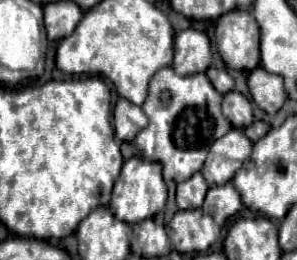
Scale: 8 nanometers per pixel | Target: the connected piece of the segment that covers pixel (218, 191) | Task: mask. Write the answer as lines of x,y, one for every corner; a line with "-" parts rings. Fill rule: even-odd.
233,183
225,185
215,185
207,191
205,203
203,203
203,213
209,213
217,225
223,225
231,215
235,215
241,209
241,197
233,189

